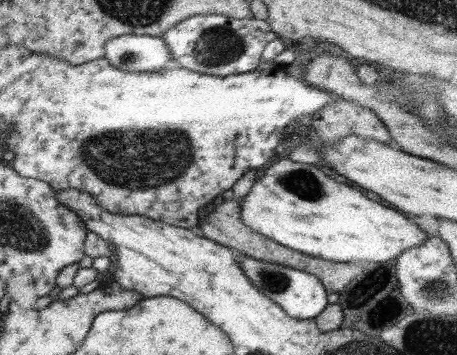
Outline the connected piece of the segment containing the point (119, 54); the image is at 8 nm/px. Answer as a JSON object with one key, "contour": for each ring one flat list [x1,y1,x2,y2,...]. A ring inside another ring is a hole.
{"contour":[[122,35,106,42,104,52,110,65,127,72,160,71,172,60,160,36]]}

